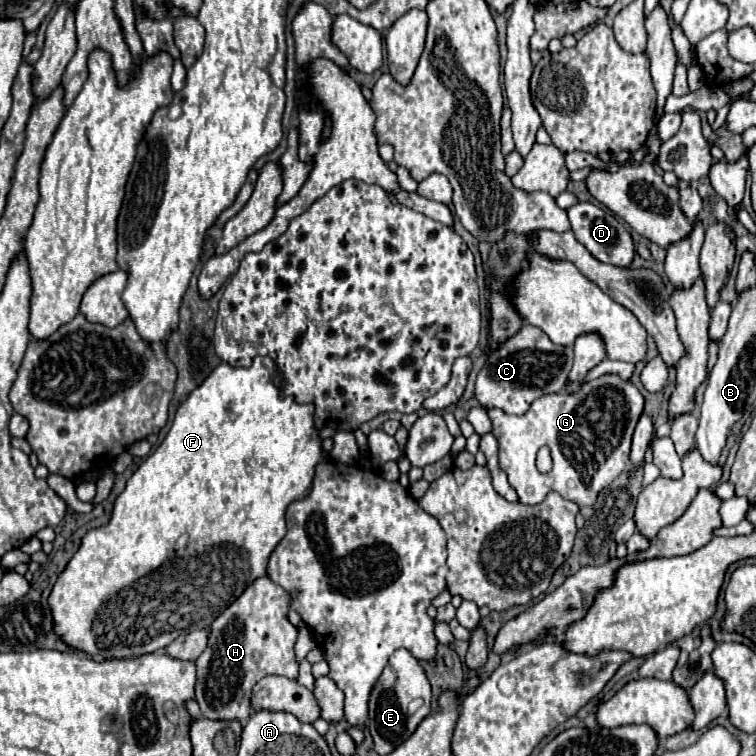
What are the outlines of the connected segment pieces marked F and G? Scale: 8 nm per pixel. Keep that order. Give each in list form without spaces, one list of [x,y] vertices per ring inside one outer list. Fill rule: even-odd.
[[[256,356],[250,368],[232,368],[230,364],[222,362],[220,366],[216,366],[216,370],[212,370],[212,374],[208,374],[208,378],[204,378],[204,382],[196,390],[192,390],[188,400],[180,404],[180,408],[174,416],[172,428],[166,434],[164,442],[156,448],[154,454],[150,454],[138,466],[138,470],[126,482],[124,492],[116,498],[110,522],[86,532],[76,554],[70,558],[70,562],[66,564],[66,568],[62,570],[62,574],[58,576],[58,580],[50,592],[48,608],[52,612],[56,636],[64,644],[84,652],[86,656],[90,656],[98,662],[112,660],[112,658],[120,658],[120,660],[136,658],[136,656],[144,656],[144,654],[162,650],[180,634],[190,634],[192,630],[208,628],[218,618],[218,614],[222,614],[246,590],[246,586],[250,586],[256,578],[264,576],[264,566],[268,564],[268,554],[272,554],[272,550],[278,546],[280,538],[284,538],[284,534],[286,534],[286,508],[296,498],[304,498],[304,494],[308,494],[308,490],[312,488],[314,468],[320,460],[326,458],[320,448],[318,430],[314,428],[314,422],[312,422],[314,408],[310,404],[296,404],[292,396],[280,398],[278,396],[280,380],[282,380],[282,376],[280,376],[276,364],[266,356]]]
[[[606,374],[586,382],[576,394],[560,392],[560,394],[548,394],[538,398],[528,408],[528,414],[512,416],[512,414],[504,414],[502,410],[488,410],[488,416],[492,420],[492,434],[500,444],[500,454],[498,454],[500,468],[506,472],[508,482],[516,488],[520,496],[520,504],[540,504],[552,490],[556,490],[562,498],[572,500],[578,506],[592,506],[596,502],[598,492],[624,472],[630,456],[632,434],[642,410],[644,410],[644,398],[636,390],[636,386],[614,374]],[[540,446],[548,446],[552,450],[554,468],[548,474],[540,474],[534,464]]]

